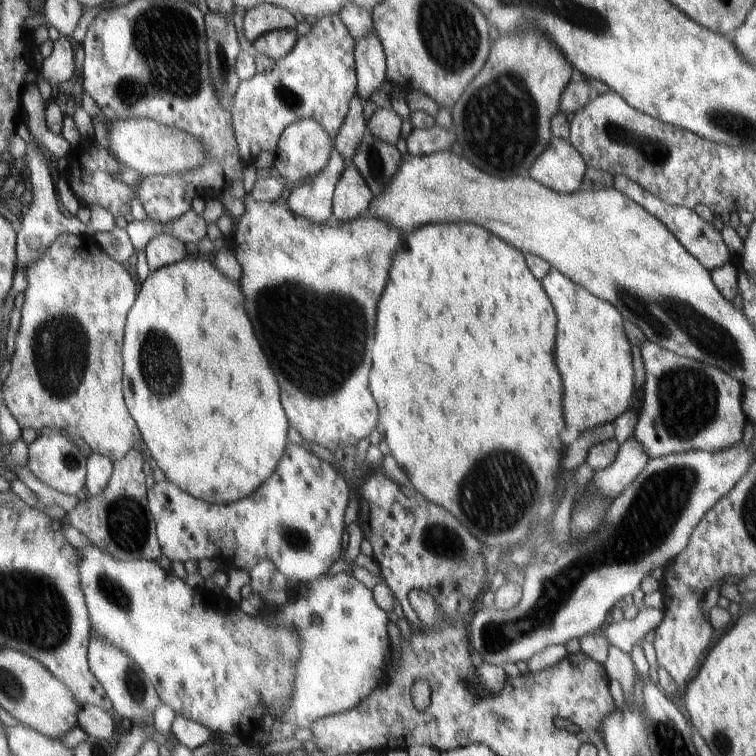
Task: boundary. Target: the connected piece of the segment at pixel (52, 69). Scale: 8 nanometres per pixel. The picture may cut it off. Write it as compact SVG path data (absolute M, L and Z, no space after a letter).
M63 35L54 43L54 50L43 60L38 73L50 84L68 82L75 73L75 43Z

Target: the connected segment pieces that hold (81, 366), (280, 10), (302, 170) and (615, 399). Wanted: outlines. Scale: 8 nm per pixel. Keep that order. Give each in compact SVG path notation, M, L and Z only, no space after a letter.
M63 233L50 244L40 260L36 261L32 266L25 268L28 287L24 290L24 304L22 306L20 328L18 328L18 333L16 334L16 338L14 338L16 351L11 358L12 369L8 374L8 378L1 384L1 390L5 408L16 422L18 422L22 432L36 434L42 428L57 429L71 438L80 437L84 439L93 453L106 456L106 458L114 462L122 459L141 440L141 433L138 426L134 423L132 416L130 416L125 406L122 387L122 376L124 376L124 372L122 372L122 356L120 356L122 338L124 338L124 326L126 326L126 314L132 309L138 297L139 287L136 284L136 280L134 280L134 276L122 264L108 256L108 254L106 254L106 266L100 264L100 262L96 262L94 256L90 254L89 247L91 242L91 238L84 235L75 236L74 234Z
M269 3L260 4L246 10L244 16L244 35L250 42L256 41L262 34L281 29L296 30L295 16L283 7Z
M309 119L298 120L290 124L280 136L274 152L274 175L282 181L292 181L296 184L308 181L326 167L333 148L334 143L329 135L316 122Z
M553 269L540 282L557 319L555 358L563 387L561 404L566 427L572 427L579 433L584 433L586 430L603 426L605 423L612 423L618 416L630 409L632 394L636 390L633 384L631 344L624 333L622 316L612 304L590 294L558 270Z

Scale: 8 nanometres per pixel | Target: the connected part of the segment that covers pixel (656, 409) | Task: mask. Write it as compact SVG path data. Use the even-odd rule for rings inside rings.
M647 339L639 347L646 367L646 382L643 385L644 398L642 408L637 414L633 438L642 446L648 459L698 450L714 453L730 449L742 442L748 420L741 408L744 389L737 381L719 369L676 355Z

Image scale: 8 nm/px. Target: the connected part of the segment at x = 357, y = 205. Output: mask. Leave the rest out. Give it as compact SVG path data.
M346 161L334 190L332 217L340 221L352 221L367 215L372 202L373 193L368 184L355 168L353 161Z

